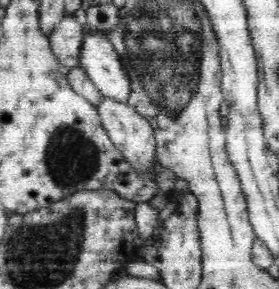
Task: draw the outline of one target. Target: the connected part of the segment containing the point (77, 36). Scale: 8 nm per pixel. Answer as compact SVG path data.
M65 16L50 34L50 44L60 65L79 68L79 54L84 36L88 31L76 22L76 18Z

